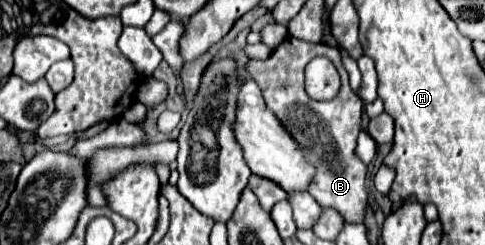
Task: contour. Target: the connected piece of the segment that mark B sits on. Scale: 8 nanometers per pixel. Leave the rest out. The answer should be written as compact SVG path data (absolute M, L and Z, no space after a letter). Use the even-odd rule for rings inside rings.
M289 36L273 50L267 60L251 60L247 64L247 72L261 86L267 106L285 122L293 138L297 138L297 142L305 148L309 162L315 162L317 178L313 186L309 186L309 194L323 208L335 208L345 218L345 222L363 222L369 206L369 192L365 186L367 166L355 156L355 144L361 132L363 102L353 94L349 86L349 74L341 62L339 50L327 44L309 44ZM315 56L329 58L341 74L341 92L331 102L311 100L303 88L305 66Z

